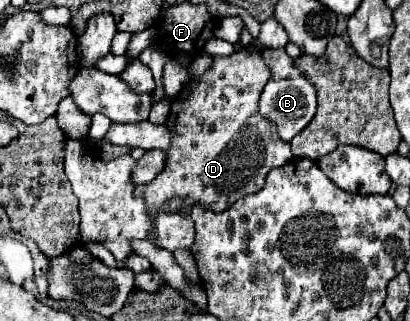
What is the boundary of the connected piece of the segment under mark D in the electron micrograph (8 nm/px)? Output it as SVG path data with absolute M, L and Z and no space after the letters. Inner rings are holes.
M245 46L231 56L213 56L211 68L197 78L191 78L185 86L195 88L183 88L173 100L171 100L171 114L167 120L167 128L171 130L171 154L167 160L165 170L147 186L141 186L135 190L137 196L145 196L147 208L155 208L157 216L153 220L153 236L157 238L159 248L165 248L169 252L175 252L179 248L189 250L195 240L195 228L183 214L167 214L161 212L161 204L173 196L185 198L185 204L205 204L211 210L227 210L233 206L239 198L247 194L255 194L265 186L265 178L269 170L285 166L293 160L291 144L283 142L277 134L277 126L269 120L265 120L259 114L259 98L269 82L271 68L263 62L261 50L253 46Z

